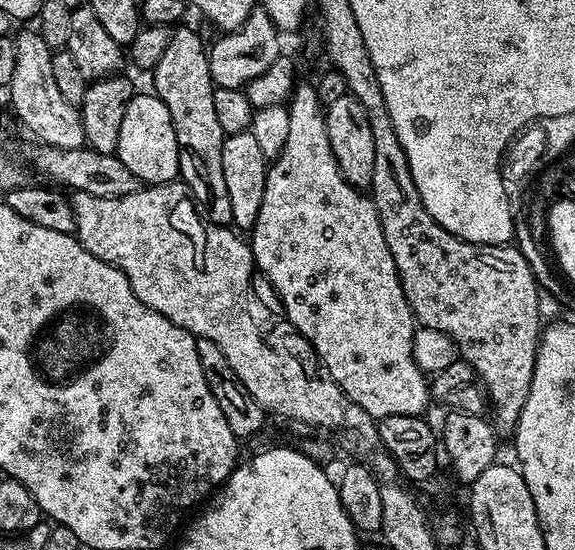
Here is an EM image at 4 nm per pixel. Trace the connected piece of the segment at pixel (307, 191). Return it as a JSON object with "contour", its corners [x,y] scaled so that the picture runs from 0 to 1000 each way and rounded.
{"contour":[[[513,155],[511,173],[503,182],[501,251],[494,255],[494,269],[482,287],[468,296],[459,335],[459,371],[452,371],[452,393],[445,393],[445,407],[431,425],[438,475],[447,496],[459,500],[473,516],[477,529],[483,533],[483,544],[490,547],[496,584],[510,589],[518,598],[518,605],[529,609],[543,625],[543,633],[553,642],[555,655],[560,656],[560,665],[577,684],[577,691],[591,698],[605,727],[626,735],[626,742],[633,742],[633,749],[640,749],[652,764],[668,756],[739,755],[741,736],[750,736],[751,725],[743,682],[734,678],[723,655],[717,655],[717,611],[723,598],[720,569],[703,538],[703,524],[689,495],[689,473],[682,473],[682,458],[675,458],[675,442],[668,436],[668,415],[661,415],[661,393],[654,393],[650,364],[642,351],[631,349],[624,340],[605,335],[605,327],[598,327],[584,298],[584,284],[577,284],[577,265],[570,262],[563,191],[551,178],[544,155],[525,155]]]}

